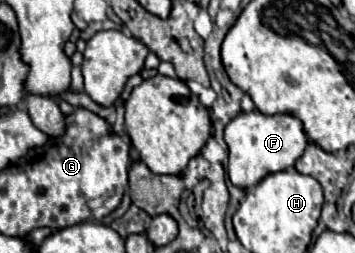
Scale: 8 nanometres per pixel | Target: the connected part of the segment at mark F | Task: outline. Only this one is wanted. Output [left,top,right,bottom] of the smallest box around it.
[224,110,308,188]

